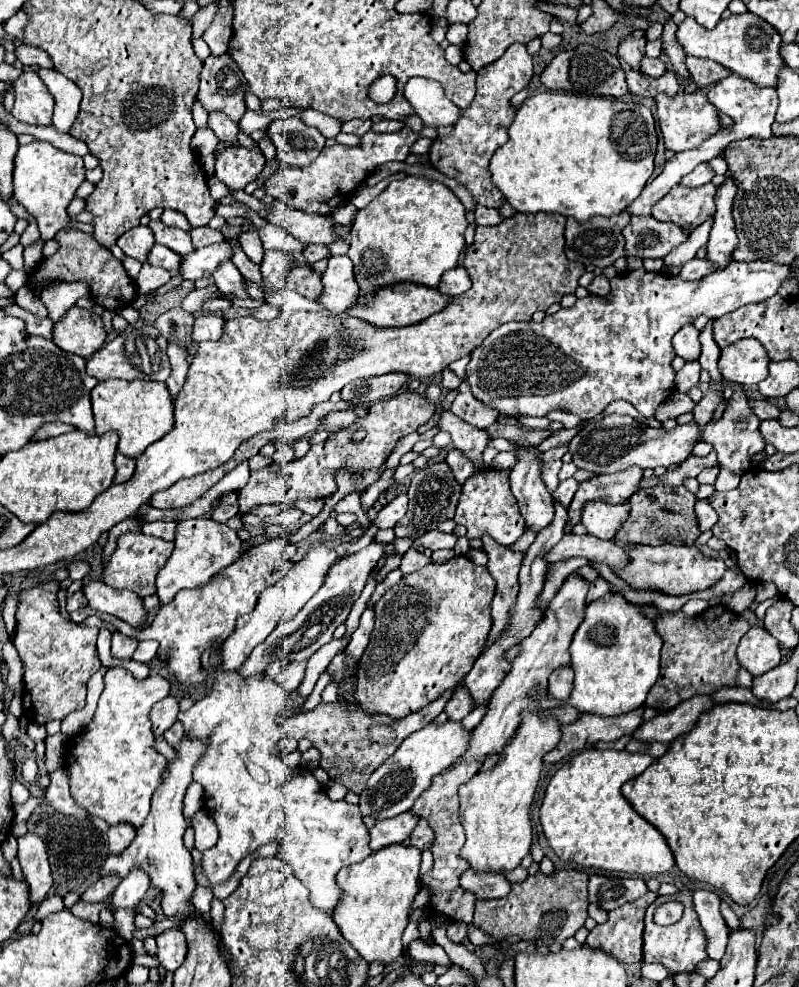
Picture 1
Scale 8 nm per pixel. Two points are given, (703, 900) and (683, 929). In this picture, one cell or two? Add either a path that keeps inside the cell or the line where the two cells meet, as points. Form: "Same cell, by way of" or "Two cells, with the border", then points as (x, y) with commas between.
Two cells, with the border (693, 891), (693, 903), (696, 912), (698, 913), (699, 922), (702, 925), (704, 932), (706, 933), (706, 938), (708, 939), (707, 951), (709, 957)

